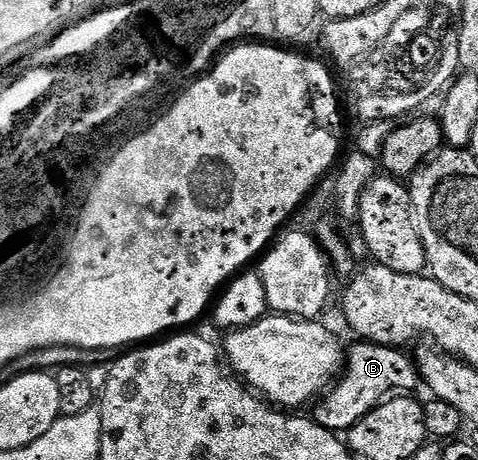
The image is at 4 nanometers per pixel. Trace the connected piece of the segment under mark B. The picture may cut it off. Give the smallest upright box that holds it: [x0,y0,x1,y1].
[317,342,421,434]

